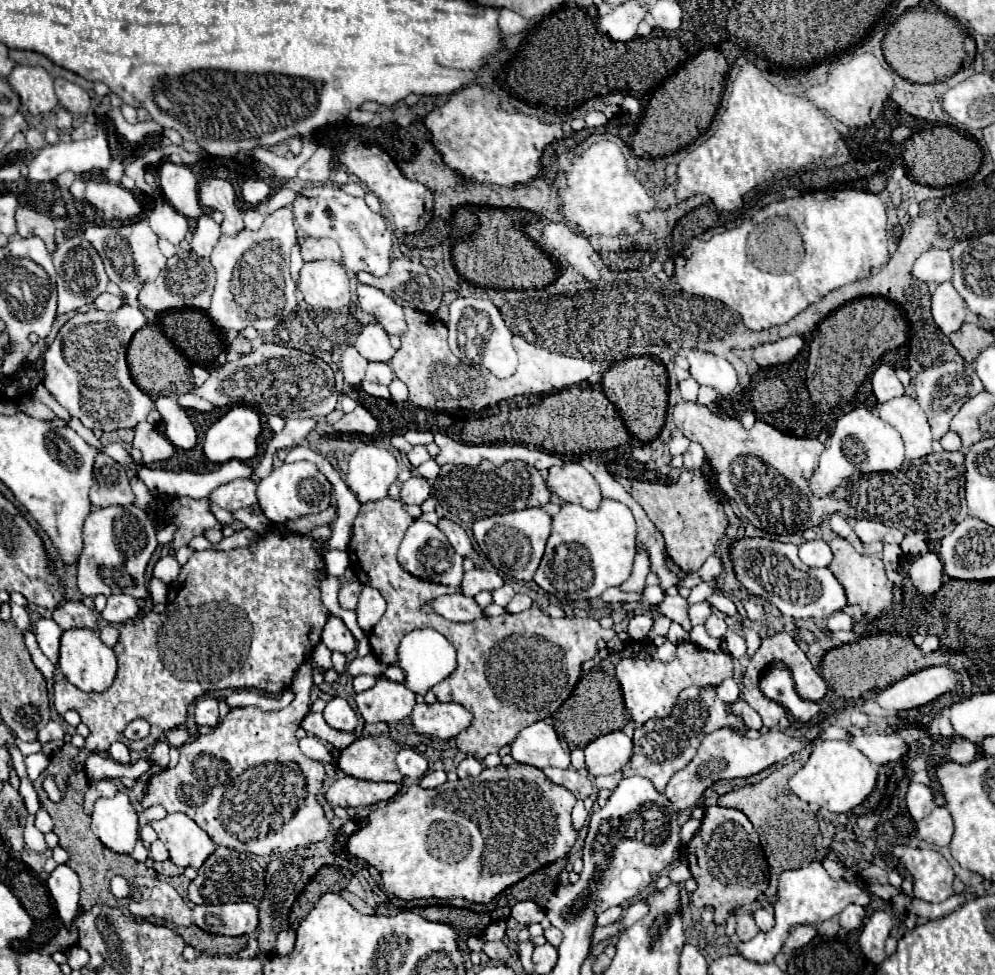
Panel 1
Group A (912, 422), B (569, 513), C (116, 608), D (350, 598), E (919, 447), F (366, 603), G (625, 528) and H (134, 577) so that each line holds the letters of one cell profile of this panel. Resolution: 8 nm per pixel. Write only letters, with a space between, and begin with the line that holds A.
A E
B G
C
D
F
H

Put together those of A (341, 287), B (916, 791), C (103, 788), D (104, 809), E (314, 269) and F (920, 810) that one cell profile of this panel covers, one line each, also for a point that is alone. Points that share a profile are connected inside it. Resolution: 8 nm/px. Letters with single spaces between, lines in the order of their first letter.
A E
B F
C
D

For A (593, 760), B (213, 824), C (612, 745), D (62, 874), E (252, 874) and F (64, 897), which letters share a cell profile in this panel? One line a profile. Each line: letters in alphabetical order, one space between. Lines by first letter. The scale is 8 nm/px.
A C
B
D F
E

